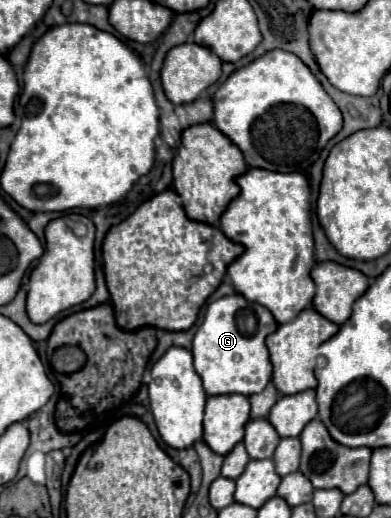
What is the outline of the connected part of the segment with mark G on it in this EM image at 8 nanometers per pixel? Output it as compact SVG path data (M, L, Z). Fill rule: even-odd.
M238 293L220 297L218 301L210 303L204 311L204 321L198 327L192 343L194 369L204 381L206 393L242 393L246 397L260 393L272 377L266 335L276 331L276 327L276 319L264 305L248 301Z

